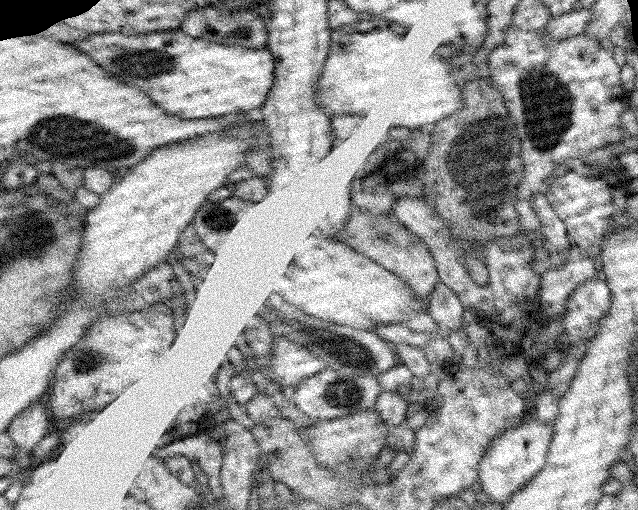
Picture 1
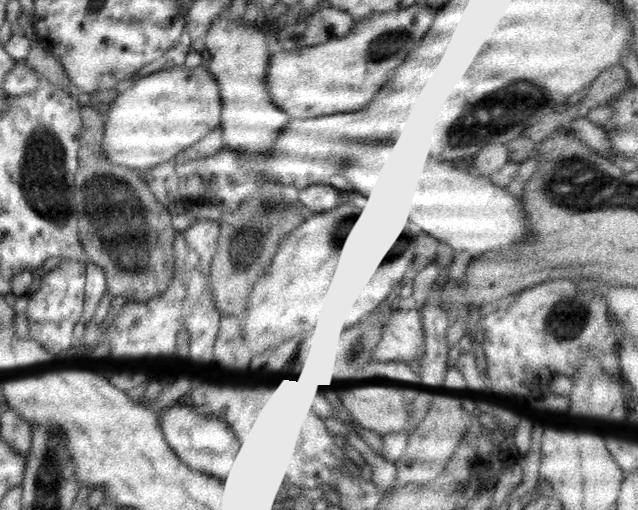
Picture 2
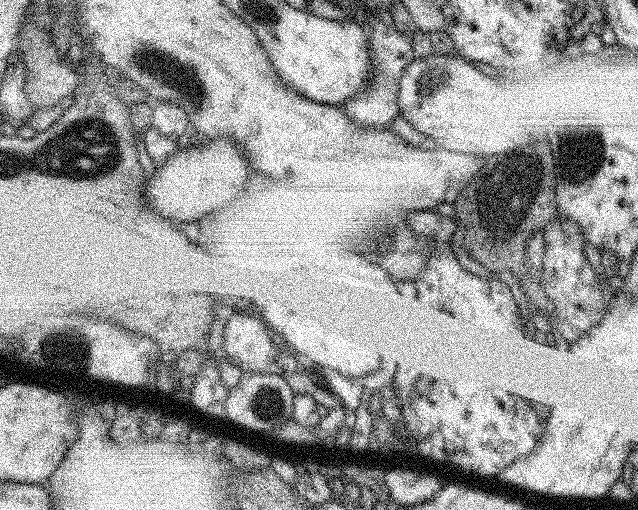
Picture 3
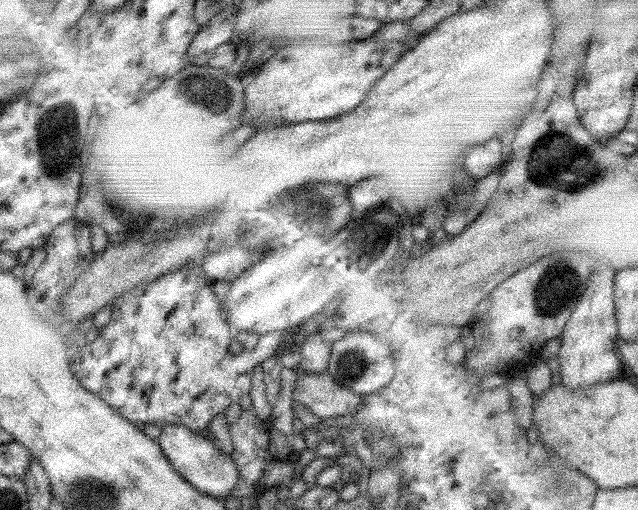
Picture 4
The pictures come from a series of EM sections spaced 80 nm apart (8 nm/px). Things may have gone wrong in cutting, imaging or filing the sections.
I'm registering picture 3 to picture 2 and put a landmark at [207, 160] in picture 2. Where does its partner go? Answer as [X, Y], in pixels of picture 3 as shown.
[402, 156]

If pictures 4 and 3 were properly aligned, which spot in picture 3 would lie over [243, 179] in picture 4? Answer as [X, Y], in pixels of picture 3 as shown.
[400, 163]

